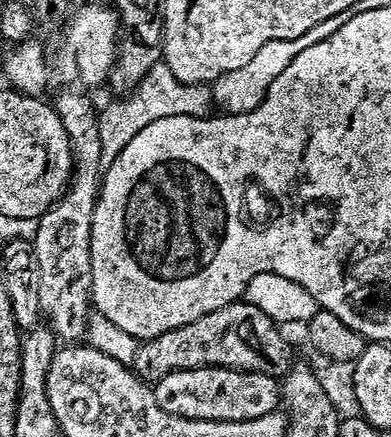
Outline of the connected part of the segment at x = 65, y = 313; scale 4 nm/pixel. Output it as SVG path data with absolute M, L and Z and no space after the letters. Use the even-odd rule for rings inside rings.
M63 92L53 100L55 113L65 126L75 157L73 183L55 204L51 205L34 225L33 247L39 281L39 307L46 323L63 342L79 342L87 335L87 322L93 308L91 299L91 223L93 210L99 200L101 183L101 143L98 134L97 108L79 92ZM48 320L48 321L47 321Z

